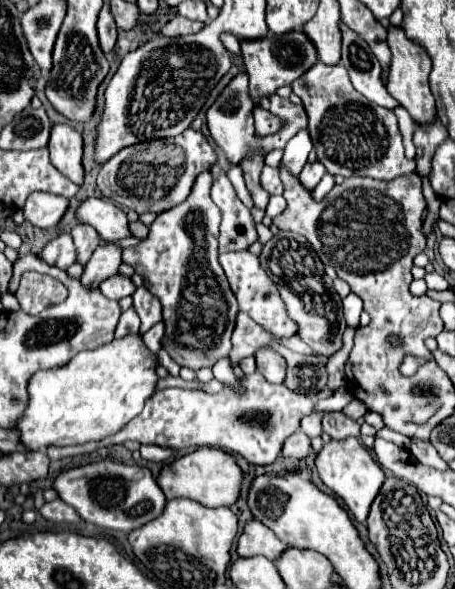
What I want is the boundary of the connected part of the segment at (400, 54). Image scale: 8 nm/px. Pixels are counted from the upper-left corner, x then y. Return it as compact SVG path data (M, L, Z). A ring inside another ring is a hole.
M388 28L388 46L392 52L392 60L390 60L390 70L388 70L388 82L386 88L388 92L410 112L412 120L418 126L428 126L436 122L436 108L434 108L434 96L430 92L428 86L428 74L430 74L430 56L424 52L424 48L420 48L418 44L414 44L412 40L408 40L404 36L402 28Z

